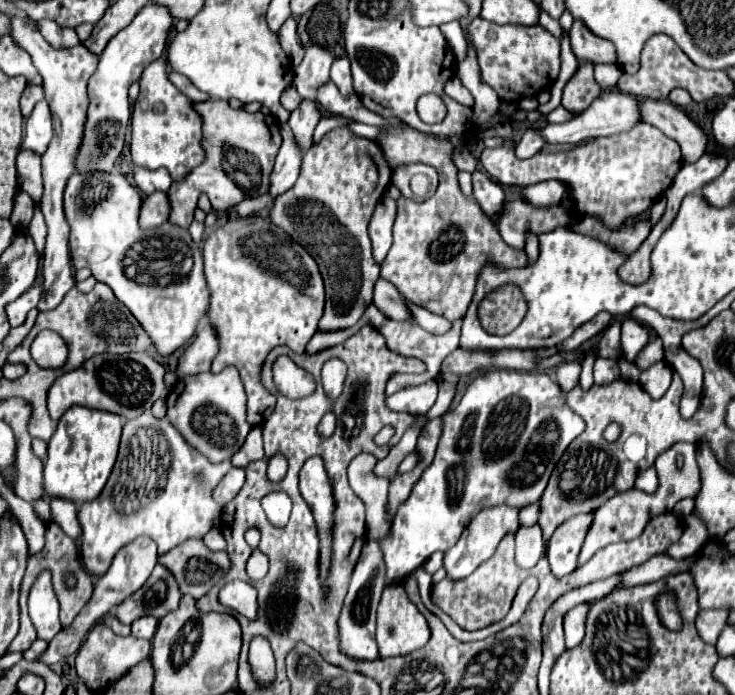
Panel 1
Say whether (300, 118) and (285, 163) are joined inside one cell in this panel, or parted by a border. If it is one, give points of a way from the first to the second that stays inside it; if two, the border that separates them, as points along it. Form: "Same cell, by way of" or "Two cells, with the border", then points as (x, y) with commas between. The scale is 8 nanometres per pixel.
Two cells, with the border (286, 120), (288, 121), (288, 124), (290, 125), (292, 132), (295, 134), (296, 142), (299, 142), (300, 148), (302, 148), (302, 150), (305, 153)

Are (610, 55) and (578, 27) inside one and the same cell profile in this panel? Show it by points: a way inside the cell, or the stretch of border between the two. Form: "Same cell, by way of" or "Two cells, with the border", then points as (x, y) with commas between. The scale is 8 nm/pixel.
Same cell, by way of (581, 51)

